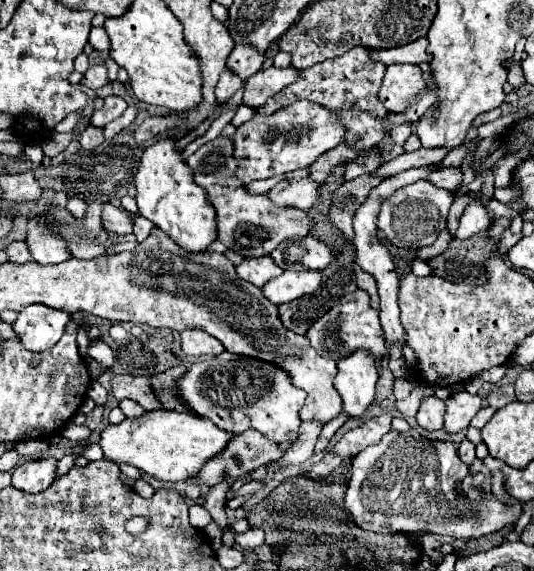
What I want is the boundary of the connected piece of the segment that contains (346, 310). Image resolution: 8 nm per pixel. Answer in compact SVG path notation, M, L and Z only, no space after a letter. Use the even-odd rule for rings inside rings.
M355 290L351 294L345 294L325 316L321 316L309 332L305 334L313 348L323 354L325 358L331 358L339 362L341 358L349 356L357 348L365 348L373 354L373 358L383 358L385 354L385 340L381 338L381 324L379 324L379 310L373 310L369 306L369 294L365 290Z

